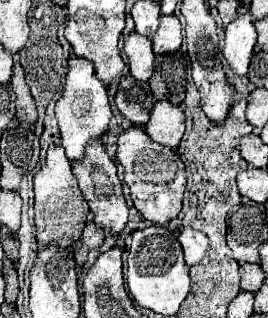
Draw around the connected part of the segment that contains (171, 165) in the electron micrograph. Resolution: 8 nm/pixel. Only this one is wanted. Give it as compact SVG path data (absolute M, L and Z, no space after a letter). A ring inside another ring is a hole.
M132 127L118 137L116 159L124 167L124 183L130 187L134 207L144 219L156 225L168 225L182 211L186 189L186 171L180 157L170 147L152 141L142 127Z

